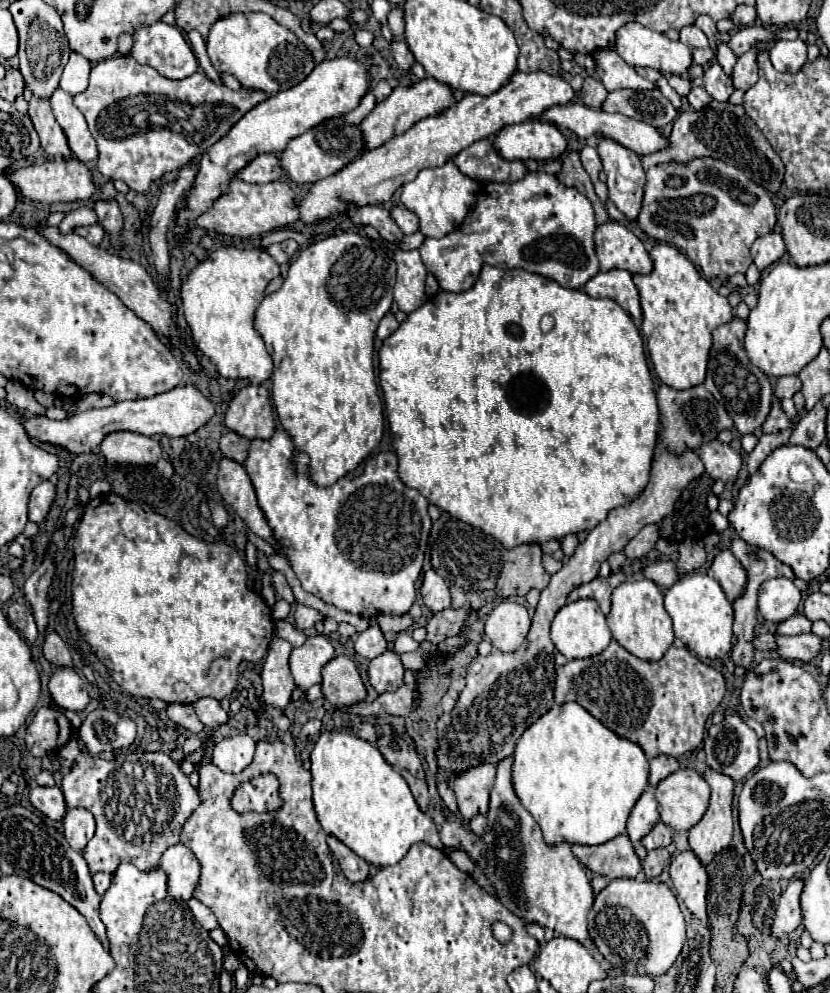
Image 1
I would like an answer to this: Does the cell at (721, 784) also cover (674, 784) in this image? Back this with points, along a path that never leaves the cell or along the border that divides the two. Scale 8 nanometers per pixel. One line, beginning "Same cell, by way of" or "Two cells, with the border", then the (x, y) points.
Two cells, with the border (688, 832), (689, 829), (692, 829), (701, 821), (710, 803), (710, 787), (705, 781), (704, 776)

